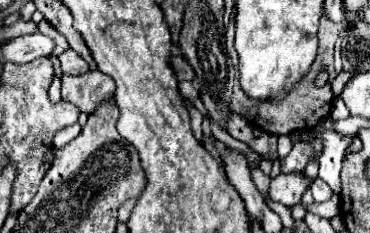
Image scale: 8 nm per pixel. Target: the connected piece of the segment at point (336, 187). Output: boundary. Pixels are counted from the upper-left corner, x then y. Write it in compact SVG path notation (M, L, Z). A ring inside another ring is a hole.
M322 130L322 154L320 154L320 172L318 176L330 186L334 194L340 194L340 168L342 168L342 156L346 146L352 142L352 138L344 138L336 132L328 134Z

